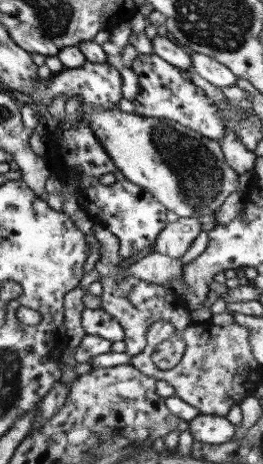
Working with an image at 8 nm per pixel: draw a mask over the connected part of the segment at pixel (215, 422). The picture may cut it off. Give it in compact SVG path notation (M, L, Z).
M199 414L194 420L188 422L188 431L195 441L202 444L230 444L237 430L236 425L231 424L225 417L216 415Z

